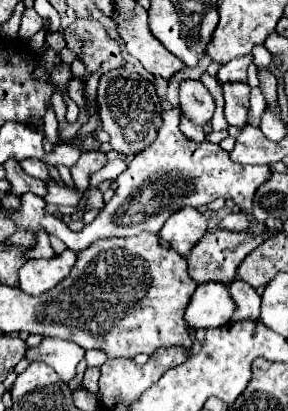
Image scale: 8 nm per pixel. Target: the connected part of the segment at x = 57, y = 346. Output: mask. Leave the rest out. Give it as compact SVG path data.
M43 339L37 347L29 347L25 351L25 359L43 361L55 369L61 381L71 381L75 375L77 363L83 359L83 349L73 341L63 339Z

